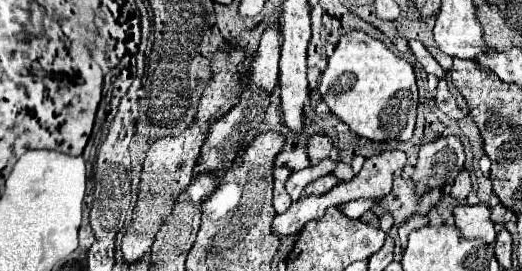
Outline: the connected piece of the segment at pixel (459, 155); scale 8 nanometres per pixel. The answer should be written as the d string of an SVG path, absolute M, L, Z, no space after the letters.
M448 135L420 147L418 163L414 167L416 195L424 195L436 187L444 189L454 183L464 167L464 147L458 137Z

